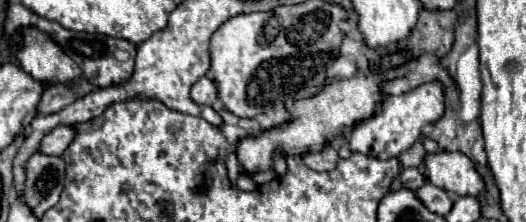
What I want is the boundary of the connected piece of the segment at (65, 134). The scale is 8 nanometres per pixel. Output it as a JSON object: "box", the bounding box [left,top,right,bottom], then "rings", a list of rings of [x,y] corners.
{"box":[39,125,75,155],"rings":[[[59,125],[55,129],[51,129],[39,143],[39,153],[43,155],[63,155],[63,151],[69,147],[69,143],[73,141],[75,131],[67,125]]]}

